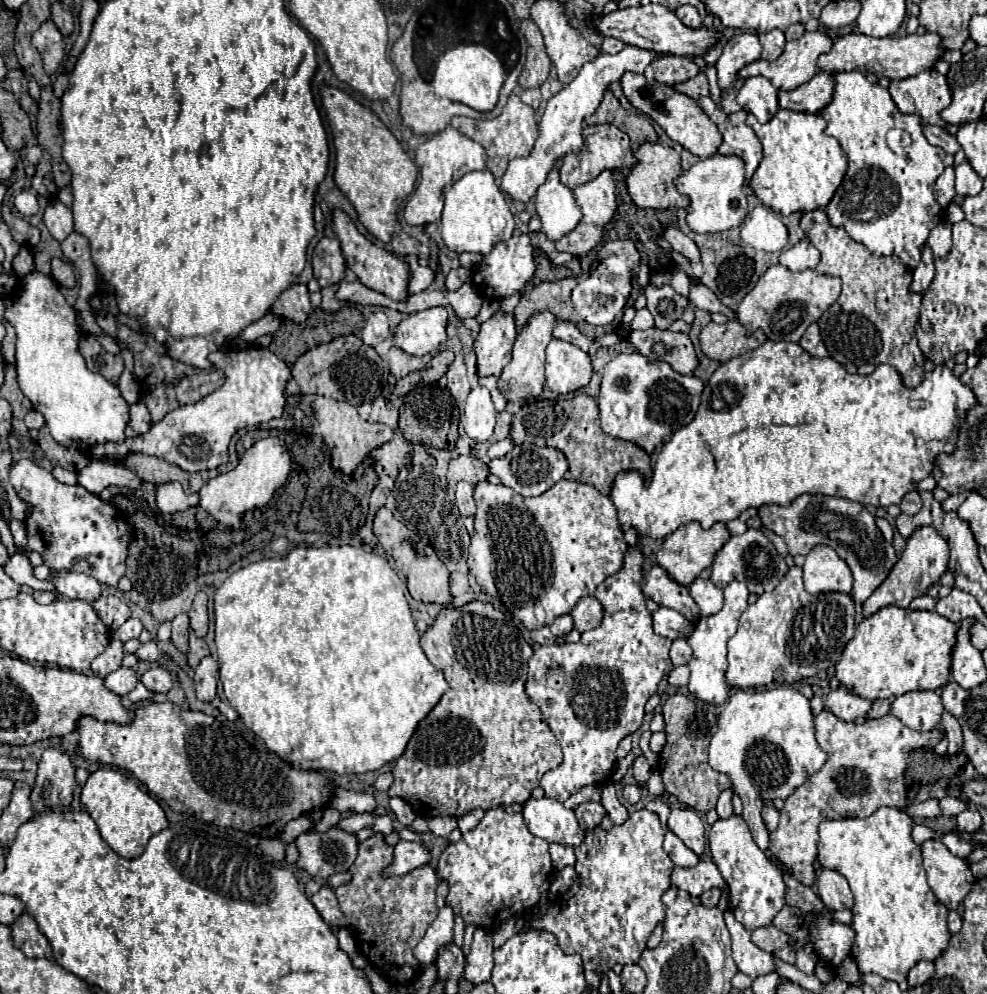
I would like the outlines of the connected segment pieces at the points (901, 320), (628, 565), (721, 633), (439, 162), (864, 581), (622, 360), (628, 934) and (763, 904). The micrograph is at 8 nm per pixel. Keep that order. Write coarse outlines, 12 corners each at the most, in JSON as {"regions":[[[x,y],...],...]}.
{"regions":[[[824,210],[800,228],[842,294],[816,322],[840,364],[924,376],[922,296]],[[644,556],[596,588],[598,628],[534,646],[526,694],[564,752],[564,802],[604,786],[674,668]],[[732,580],[718,614],[702,616],[688,636],[688,690],[722,704],[726,642],[748,608],[748,588]],[[456,128],[416,148],[420,184],[408,224],[442,216],[454,178],[484,170],[486,150]],[[802,494],[760,506],[788,552],[826,544],[866,602],[896,564],[874,516],[848,498]],[[636,352],[606,364],[602,430],[652,454],[704,382]],[[636,810],[574,848],[568,894],[528,914],[584,970],[636,964],[672,860]],[[740,816],[710,828],[710,852],[748,932],[786,904],[782,872]]]}

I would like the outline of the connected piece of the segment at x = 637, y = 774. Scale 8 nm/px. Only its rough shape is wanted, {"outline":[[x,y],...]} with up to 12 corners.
{"outline":[[644,756],[634,760],[632,770],[640,786],[648,782],[650,764]]}

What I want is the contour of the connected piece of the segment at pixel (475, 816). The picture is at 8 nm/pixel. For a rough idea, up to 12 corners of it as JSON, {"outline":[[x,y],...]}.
{"outline":[[478,808],[458,818],[464,834],[476,827],[485,810]]}

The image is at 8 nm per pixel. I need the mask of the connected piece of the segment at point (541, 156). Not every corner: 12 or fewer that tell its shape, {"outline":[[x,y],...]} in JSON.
{"outline":[[636,46],[598,54],[550,98],[528,158],[500,182],[534,198],[558,158],[582,148],[582,120],[626,72],[656,58]]}

